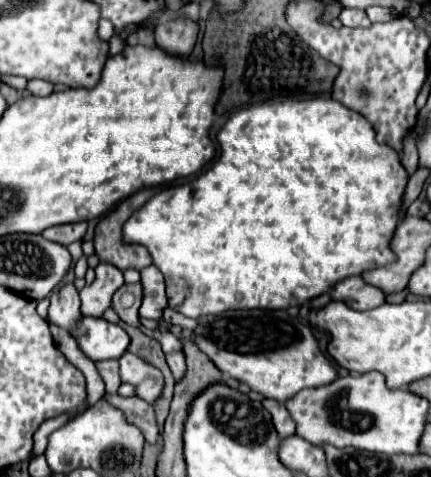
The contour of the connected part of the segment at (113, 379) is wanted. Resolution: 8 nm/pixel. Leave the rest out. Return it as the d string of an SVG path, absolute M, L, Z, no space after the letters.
M104 360L104 362L96 362L98 372L102 376L102 380L106 382L106 392L116 394L116 390L120 388L122 380L120 380L120 372L118 372L118 360Z

